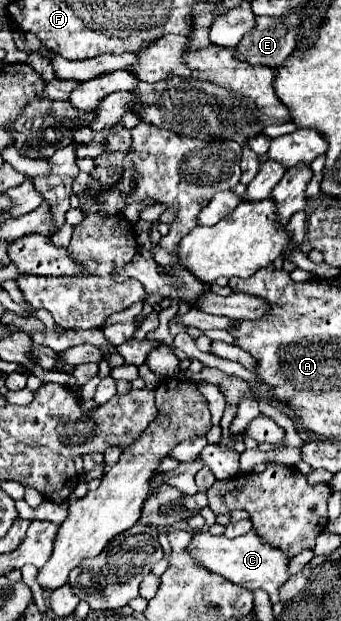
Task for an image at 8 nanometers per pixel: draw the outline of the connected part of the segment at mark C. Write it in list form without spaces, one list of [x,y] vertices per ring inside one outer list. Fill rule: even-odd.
[[[207,530],[197,532],[187,546],[187,552],[197,562],[197,566],[205,566],[205,570],[211,570],[213,574],[223,576],[225,580],[239,584],[247,590],[265,590],[271,598],[271,602],[279,602],[279,588],[287,582],[287,556],[283,550],[269,546],[263,538],[259,538],[255,532],[243,534],[239,538],[225,538],[225,536],[211,536]]]

